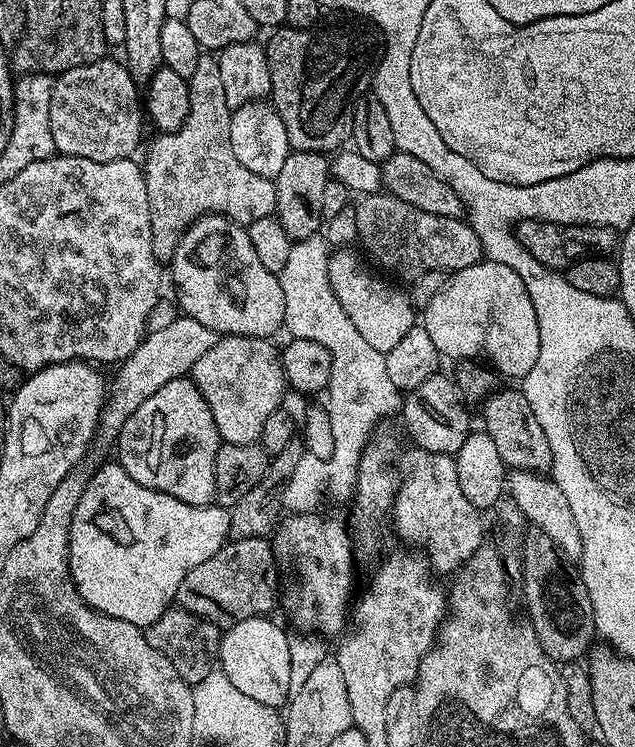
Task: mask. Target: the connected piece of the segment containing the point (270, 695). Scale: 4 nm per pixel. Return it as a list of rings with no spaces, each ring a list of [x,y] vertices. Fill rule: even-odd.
[[[269,617],[244,619],[227,629],[221,637],[218,662],[220,670],[239,691],[278,710],[291,696],[289,635],[271,620]]]

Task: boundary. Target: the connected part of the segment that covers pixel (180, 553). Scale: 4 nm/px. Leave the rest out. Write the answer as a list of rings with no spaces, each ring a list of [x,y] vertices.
[[[118,462],[104,464],[88,476],[82,502],[78,502],[78,510],[74,510],[68,543],[68,569],[78,594],[95,612],[110,618],[122,618],[122,622],[145,629],[167,608],[173,607],[182,578],[226,543],[231,526],[229,509],[190,506],[170,494],[162,494],[134,482]]]

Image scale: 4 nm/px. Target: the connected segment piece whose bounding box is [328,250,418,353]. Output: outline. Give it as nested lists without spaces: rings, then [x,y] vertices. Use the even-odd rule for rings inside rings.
[[[336,250],[329,255],[328,273],[330,274],[330,286],[342,302],[342,310],[354,322],[354,330],[374,346],[379,352],[389,352],[406,338],[406,334],[414,327],[418,320],[417,309],[413,307],[412,297],[407,291],[395,288],[400,287],[395,283],[387,284],[383,275],[375,276],[352,250]]]

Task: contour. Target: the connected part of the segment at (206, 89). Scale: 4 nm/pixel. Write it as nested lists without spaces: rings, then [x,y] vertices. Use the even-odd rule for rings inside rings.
[[[212,54],[201,55],[194,74],[187,77],[190,90],[190,114],[176,132],[157,135],[148,148],[148,157],[142,160],[146,198],[150,202],[150,234],[154,246],[154,258],[161,262],[171,261],[178,250],[178,242],[191,224],[203,216],[225,216],[235,224],[247,226],[258,222],[258,218],[273,215],[276,210],[276,185],[246,170],[238,158],[234,158],[234,146],[230,146],[230,118],[233,109],[228,107],[222,87],[222,70],[219,59]]]

